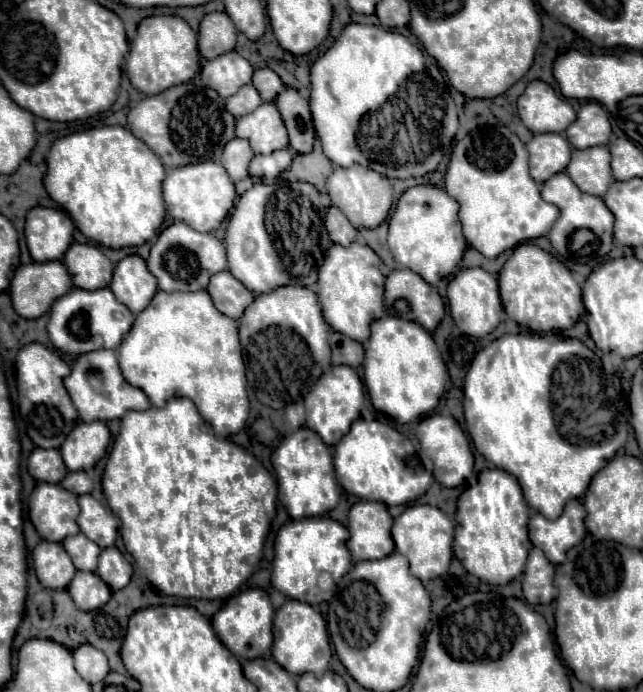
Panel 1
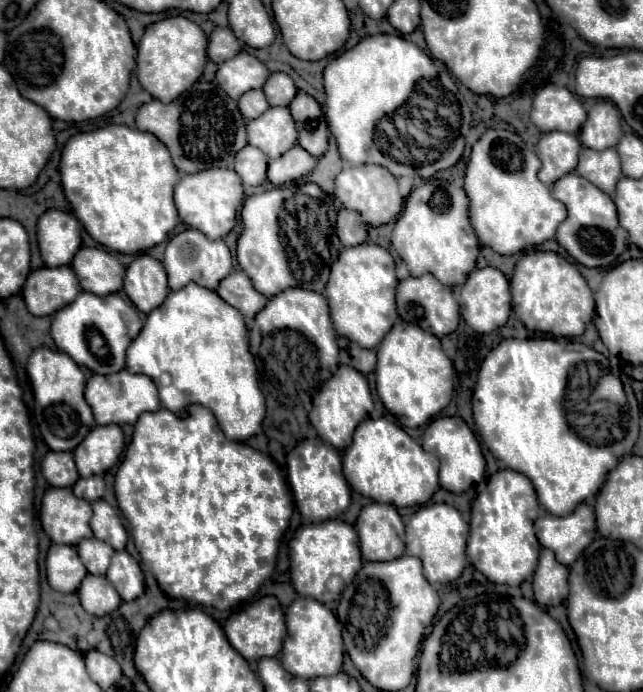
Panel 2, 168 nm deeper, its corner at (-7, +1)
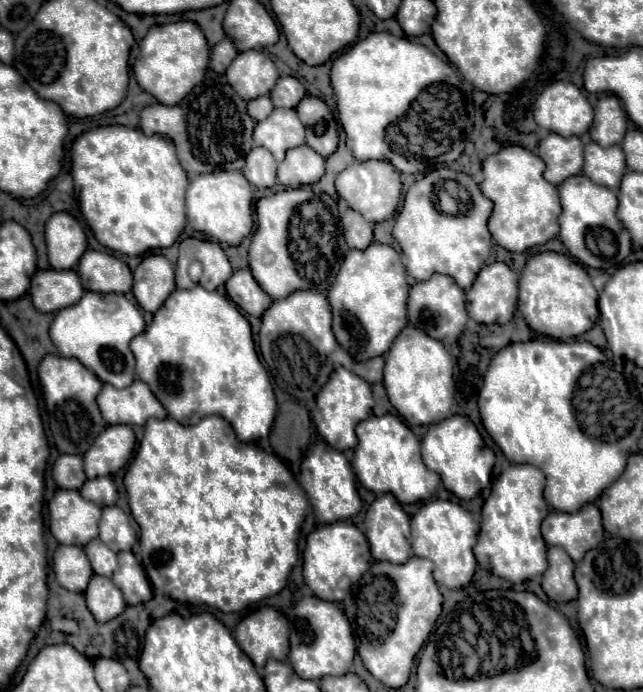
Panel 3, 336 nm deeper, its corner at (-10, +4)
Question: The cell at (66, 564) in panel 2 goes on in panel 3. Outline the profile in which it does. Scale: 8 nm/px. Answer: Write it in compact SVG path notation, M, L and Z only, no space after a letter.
M60 545L54 553L54 573L56 581L68 589L82 593L88 587L92 573L92 567L88 563L88 557L82 547L72 545Z

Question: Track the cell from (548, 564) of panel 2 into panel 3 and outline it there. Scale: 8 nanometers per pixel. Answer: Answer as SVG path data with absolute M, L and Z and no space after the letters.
M562 547L548 549L548 571L542 575L542 589L556 603L572 601L578 595L574 581L574 561Z

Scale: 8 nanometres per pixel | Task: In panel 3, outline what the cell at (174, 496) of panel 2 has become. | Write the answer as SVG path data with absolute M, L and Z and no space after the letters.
M208 415L204 417L198 425L180 425L178 421L166 417L166 419L148 419L144 425L144 439L140 441L140 447L136 451L136 457L132 465L128 467L128 473L124 477L126 493L128 493L128 503L132 509L132 517L140 525L140 553L142 553L142 565L146 569L146 575L150 583L160 589L164 595L168 595L174 601L180 603L190 603L190 605L210 605L222 613L248 613L249 607L256 605L262 599L274 597L280 593L288 581L288 575L292 567L298 561L298 535L300 535L300 525L304 521L304 513L308 507L308 499L304 499L304 491L300 491L300 485L288 471L288 467L272 453L266 453L264 449L256 445L242 445L236 439L236 433L232 427L220 419L218 415Z

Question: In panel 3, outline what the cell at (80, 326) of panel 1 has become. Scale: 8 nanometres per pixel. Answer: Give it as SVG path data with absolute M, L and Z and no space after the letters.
M88 291L78 303L64 307L56 313L50 325L50 337L64 357L74 357L84 367L94 371L102 383L114 387L128 387L134 381L134 355L130 351L132 337L144 331L146 323L138 305L118 293L92 293Z

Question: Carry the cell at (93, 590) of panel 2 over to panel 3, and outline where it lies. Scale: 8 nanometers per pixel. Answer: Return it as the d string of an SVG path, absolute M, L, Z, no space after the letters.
M94 575L92 583L88 583L88 589L84 591L88 609L92 611L94 619L98 623L106 623L114 617L118 617L126 609L126 601L120 595L120 589L108 579Z

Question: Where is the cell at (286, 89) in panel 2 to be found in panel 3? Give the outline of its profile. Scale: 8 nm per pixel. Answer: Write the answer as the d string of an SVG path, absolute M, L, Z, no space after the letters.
M280 77L270 95L274 107L296 107L304 97L306 89L296 77Z

